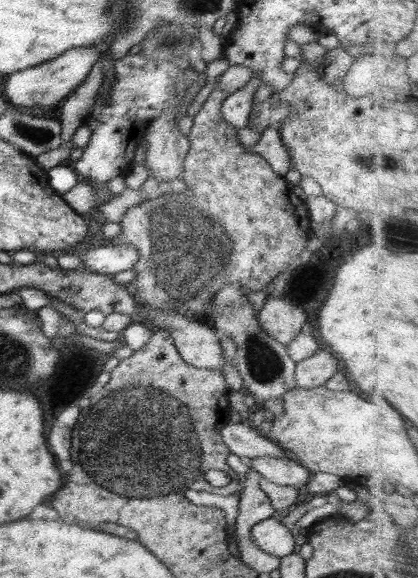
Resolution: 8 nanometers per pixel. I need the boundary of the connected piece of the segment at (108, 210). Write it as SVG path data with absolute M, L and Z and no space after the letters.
M149 176L139 190L126 188L121 194L109 197L98 208L98 211L100 215L105 217L106 222L119 223L127 209L133 205L141 204L143 200L147 199L148 194L160 188L160 183L161 181L157 178Z

